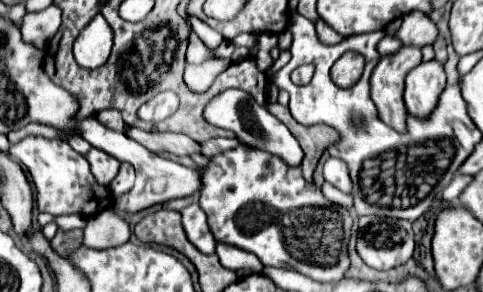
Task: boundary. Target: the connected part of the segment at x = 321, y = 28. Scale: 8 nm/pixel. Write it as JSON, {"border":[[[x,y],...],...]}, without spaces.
{"border":[[[321,18],[315,22],[316,32],[321,42],[334,45],[343,40],[343,37],[328,26]]]}

